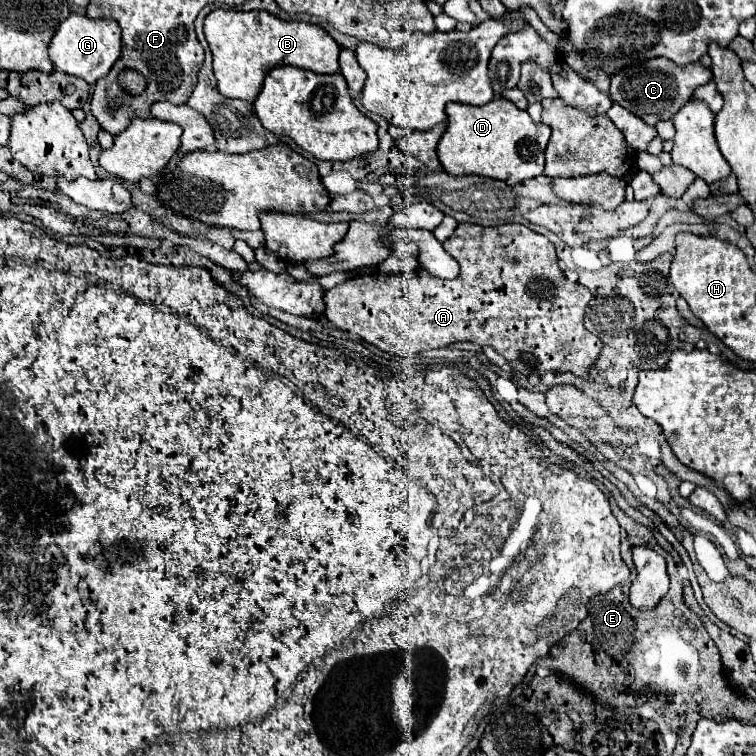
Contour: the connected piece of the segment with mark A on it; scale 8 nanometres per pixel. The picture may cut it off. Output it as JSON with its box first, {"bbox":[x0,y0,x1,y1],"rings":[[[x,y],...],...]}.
{"bbox":[326,223,602,377],"rings":[[[460,223],[454,235],[444,241],[444,249],[460,265],[456,279],[446,281],[420,267],[398,275],[358,275],[326,291],[326,319],[334,327],[356,333],[366,343],[398,357],[448,347],[456,341],[474,341],[492,345],[522,375],[544,375],[546,371],[570,371],[578,377],[588,375],[596,355],[602,351],[602,341],[584,329],[584,309],[592,295],[580,283],[570,283],[564,277],[558,269],[554,245],[544,235],[518,223],[498,227]]]}

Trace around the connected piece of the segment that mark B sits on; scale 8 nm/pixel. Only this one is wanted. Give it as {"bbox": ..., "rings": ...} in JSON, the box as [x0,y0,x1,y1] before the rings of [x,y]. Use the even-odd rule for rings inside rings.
{"bbox":[204,9,340,103],"rings":[[[214,9],[206,15],[204,21],[204,33],[208,39],[208,45],[212,49],[212,69],[214,77],[218,81],[218,91],[224,97],[230,99],[242,99],[248,103],[254,103],[262,89],[262,81],[270,69],[276,65],[296,65],[300,69],[308,69],[314,73],[338,73],[338,53],[340,45],[320,27],[306,21],[282,21],[266,11],[224,11]]]}

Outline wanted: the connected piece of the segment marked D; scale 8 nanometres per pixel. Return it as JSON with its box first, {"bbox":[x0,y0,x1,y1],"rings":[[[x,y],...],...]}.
{"bbox":[438,97,550,185],"rings":[[[496,97],[482,107],[460,103],[446,105],[448,125],[438,143],[438,159],[450,175],[484,175],[508,185],[538,177],[544,171],[544,149],[550,139],[550,127],[534,123],[530,115],[514,103]]]}

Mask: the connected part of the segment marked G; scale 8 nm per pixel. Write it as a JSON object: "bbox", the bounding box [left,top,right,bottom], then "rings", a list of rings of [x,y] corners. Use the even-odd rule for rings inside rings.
{"bbox":[48,13,122,85],"rings":[[[70,13],[56,29],[48,53],[56,69],[80,77],[94,85],[100,77],[104,77],[110,67],[116,63],[122,51],[122,41],[120,41],[120,25],[112,19],[90,19],[86,15],[76,15]]]}

